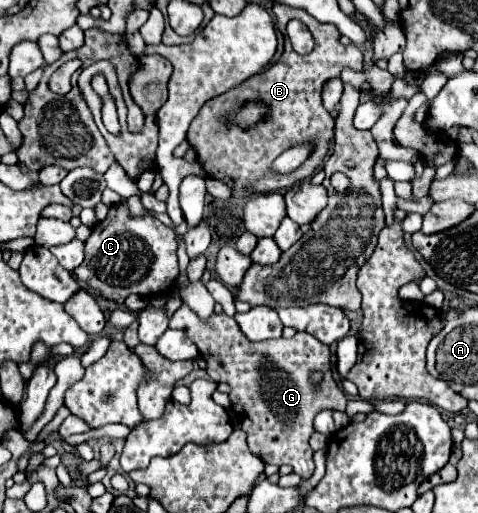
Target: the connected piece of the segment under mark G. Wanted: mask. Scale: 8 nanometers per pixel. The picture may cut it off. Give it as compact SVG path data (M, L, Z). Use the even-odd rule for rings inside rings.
M183 303L169 321L171 329L181 329L197 345L207 361L207 373L213 381L229 383L231 411L247 433L247 445L253 455L269 465L291 465L299 477L311 477L315 471L309 437L315 433L313 419L321 409L345 409L347 395L337 387L331 375L329 347L305 331L295 337L249 341L237 321L219 315L219 323L201 323ZM309 373L323 373L321 385L309 385Z

